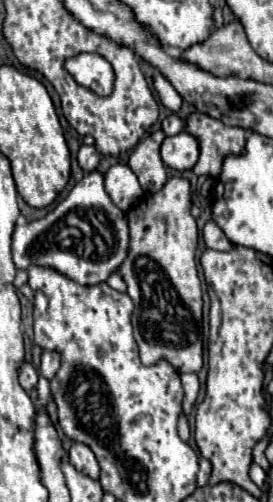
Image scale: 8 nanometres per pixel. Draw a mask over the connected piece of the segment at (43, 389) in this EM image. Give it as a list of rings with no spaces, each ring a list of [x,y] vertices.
[[[37,368],[38,373],[38,383],[37,389],[37,399],[34,402],[36,411],[40,412],[45,410],[49,397],[51,396],[50,381],[42,376],[39,368]]]

